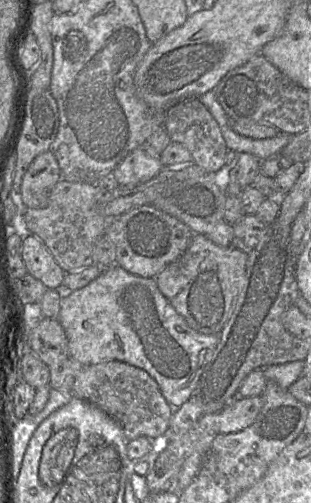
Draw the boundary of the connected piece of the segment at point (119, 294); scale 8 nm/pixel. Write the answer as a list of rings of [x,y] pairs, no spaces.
[[[118,265],[105,268],[83,288],[61,298],[58,321],[68,340],[71,357],[83,366],[121,361],[146,371],[158,384],[169,405],[182,406],[191,397],[206,363],[219,342],[219,334],[201,334],[187,324],[160,291],[155,278],[132,274]]]

